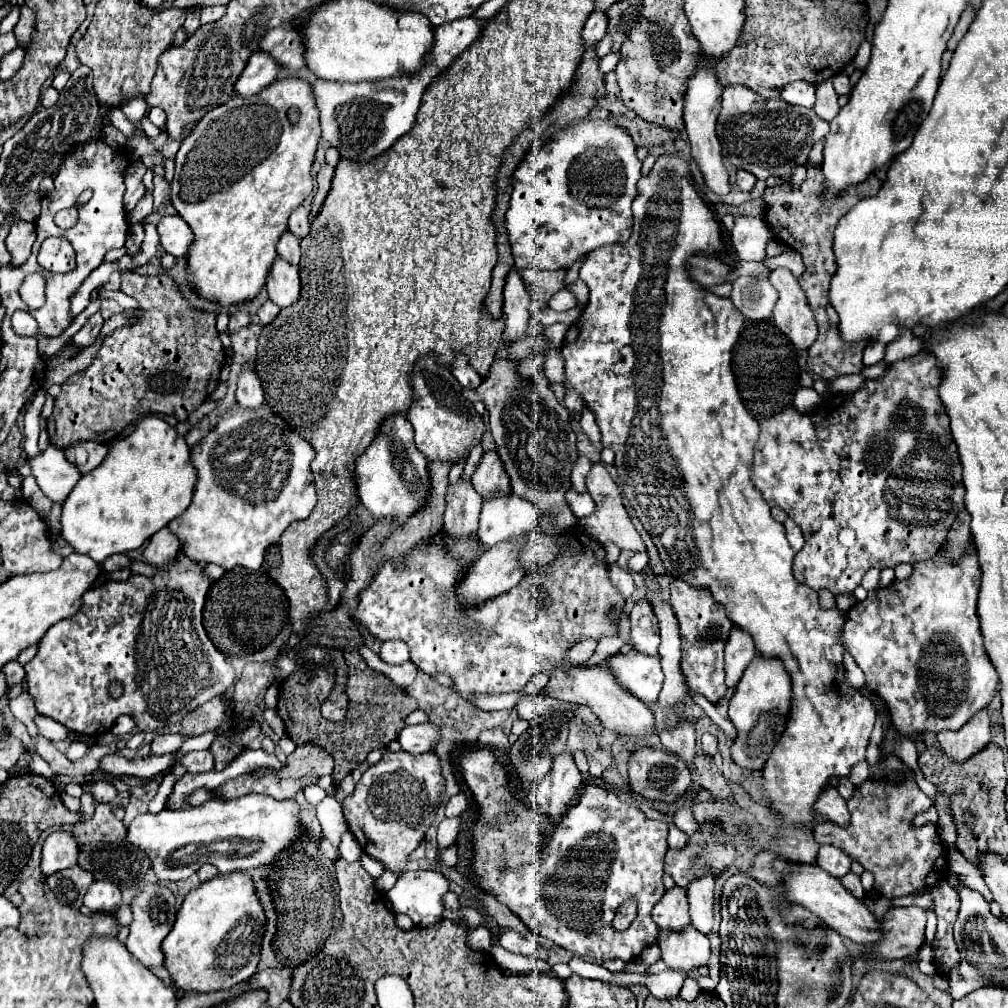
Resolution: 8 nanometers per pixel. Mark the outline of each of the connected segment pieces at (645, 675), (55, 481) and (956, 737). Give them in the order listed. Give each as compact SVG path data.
M630 651L626 655L612 653L612 655L604 657L600 665L606 665L610 669L610 673L616 677L616 681L624 689L628 689L634 697L638 697L642 703L646 703L646 705L654 705L656 703L658 693L660 693L660 687L662 687L662 681L664 681L658 655L640 655L638 651Z
M50 445L44 453L36 455L30 465L42 493L54 503L62 503L82 477L78 467L74 467L74 463L66 459L64 449L54 445Z
M988 711L976 713L962 729L958 731L942 731L938 735L942 751L956 763L968 761L972 755L988 747L992 741L990 735L990 717Z

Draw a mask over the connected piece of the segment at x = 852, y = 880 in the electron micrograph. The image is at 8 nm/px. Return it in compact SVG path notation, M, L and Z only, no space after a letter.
M848 873L848 875L844 875L844 877L840 879L840 883L842 883L856 899L864 899L864 889L862 889L862 885L860 885L860 877L858 877L858 875Z

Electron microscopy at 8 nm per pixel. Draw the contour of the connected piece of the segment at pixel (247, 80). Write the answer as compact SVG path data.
M256 51L248 59L248 67L242 71L240 79L236 81L236 95L248 97L262 91L266 85L276 81L280 69L282 69L280 63L276 63L276 59L268 55L268 51L266 53Z

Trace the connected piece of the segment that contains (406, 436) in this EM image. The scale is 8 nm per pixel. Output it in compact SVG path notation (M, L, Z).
M396 415L382 423L376 441L372 441L372 445L358 459L356 483L362 505L376 521L392 517L392 523L396 521L398 525L404 525L416 511L426 507L430 497L428 461L420 455L420 451L416 451L414 429L406 417Z

